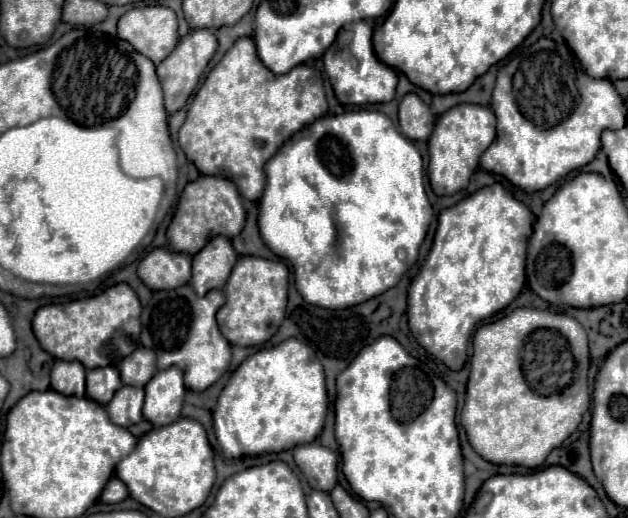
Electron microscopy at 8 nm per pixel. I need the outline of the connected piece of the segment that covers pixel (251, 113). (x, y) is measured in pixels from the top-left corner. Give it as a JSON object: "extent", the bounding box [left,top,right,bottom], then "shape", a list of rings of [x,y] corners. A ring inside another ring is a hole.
{"extent":[179,38,327,202],"shape":[[[239,38],[233,48],[221,58],[221,62],[207,74],[203,86],[197,90],[187,118],[179,130],[179,146],[201,174],[223,176],[237,186],[239,194],[245,200],[257,202],[267,182],[263,170],[267,160],[283,146],[285,140],[289,140],[301,128],[313,124],[313,120],[319,120],[327,111],[323,78],[319,70],[299,64],[291,72],[277,76],[261,64],[253,38]]]}

